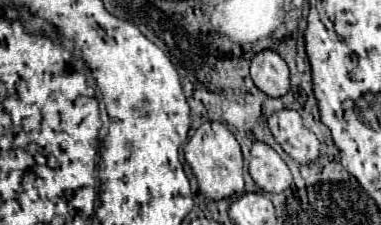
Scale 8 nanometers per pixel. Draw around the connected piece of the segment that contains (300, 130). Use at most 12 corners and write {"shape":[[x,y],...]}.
{"shape":[[296,111],[268,119],[276,143],[298,163],[318,157],[320,143]]}

